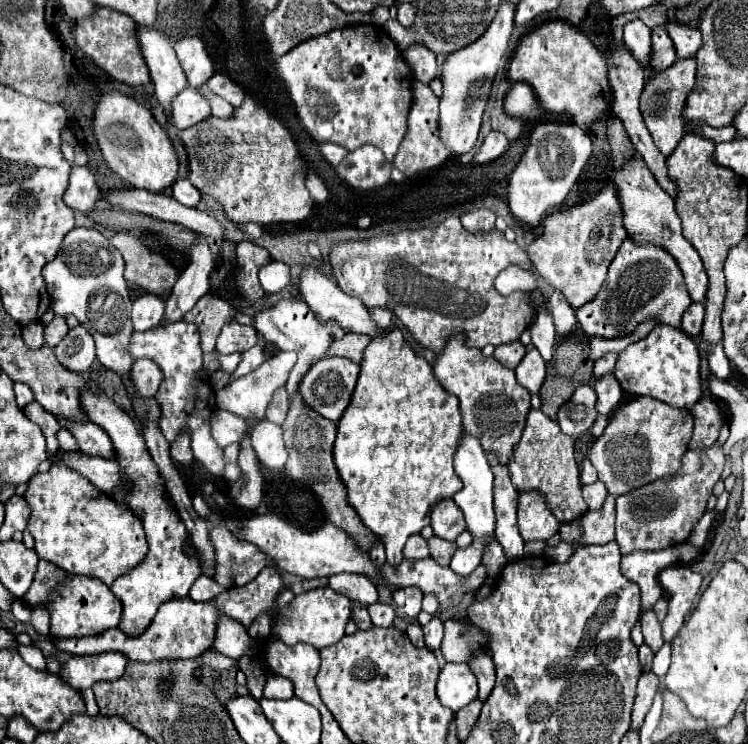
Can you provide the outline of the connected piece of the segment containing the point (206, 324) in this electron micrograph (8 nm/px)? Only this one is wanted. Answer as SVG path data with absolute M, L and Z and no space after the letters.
M206 293L204 297L200 297L200 301L194 305L194 309L190 309L184 315L184 321L196 323L200 329L204 369L208 369L208 373L214 373L220 369L220 363L216 359L216 337L218 337L222 325L226 325L228 321L234 321L234 317L240 311L242 309L236 307L232 301L218 299L218 297Z

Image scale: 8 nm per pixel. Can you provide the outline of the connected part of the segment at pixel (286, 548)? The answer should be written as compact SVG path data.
M274 513L264 515L252 515L248 521L244 521L244 529L240 533L232 533L236 539L244 539L248 543L258 545L270 559L274 559L278 569L284 569L288 573L294 573L302 579L316 579L316 577L332 577L336 573L362 573L368 577L376 577L376 567L372 559L364 553L360 553L354 545L354 541L336 525L328 523L312 533L306 533L302 529L296 529L282 517Z

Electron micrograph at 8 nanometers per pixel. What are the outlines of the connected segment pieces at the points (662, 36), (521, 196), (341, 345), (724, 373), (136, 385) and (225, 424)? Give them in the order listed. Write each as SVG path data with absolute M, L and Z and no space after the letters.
M656 27L652 31L652 67L658 71L668 69L676 61L674 43L666 33L666 27Z
M538 125L532 131L530 145L526 147L520 163L508 181L508 201L512 215L528 227L538 227L544 217L562 209L564 199L576 185L592 155L590 135L578 125Z
M346 333L342 341L334 341L332 349L328 349L328 357L352 357L352 361L362 361L362 351L370 343L370 337L364 337L362 333Z
M720 343L708 345L708 367L718 379L728 379L730 377L732 367L730 367L728 357L724 357L724 349L722 349Z
M136 359L132 363L130 385L136 397L154 397L160 387L160 367L150 359Z
M214 411L212 415L212 437L220 447L228 447L230 443L244 441L244 433L248 433L248 423L228 411Z

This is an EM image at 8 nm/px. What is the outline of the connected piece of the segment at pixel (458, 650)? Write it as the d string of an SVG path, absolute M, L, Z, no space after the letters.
M454 619L444 621L442 655L446 661L468 661L472 653L472 645L476 645L476 649L488 647L488 639L478 627L476 631L470 631L460 621Z

